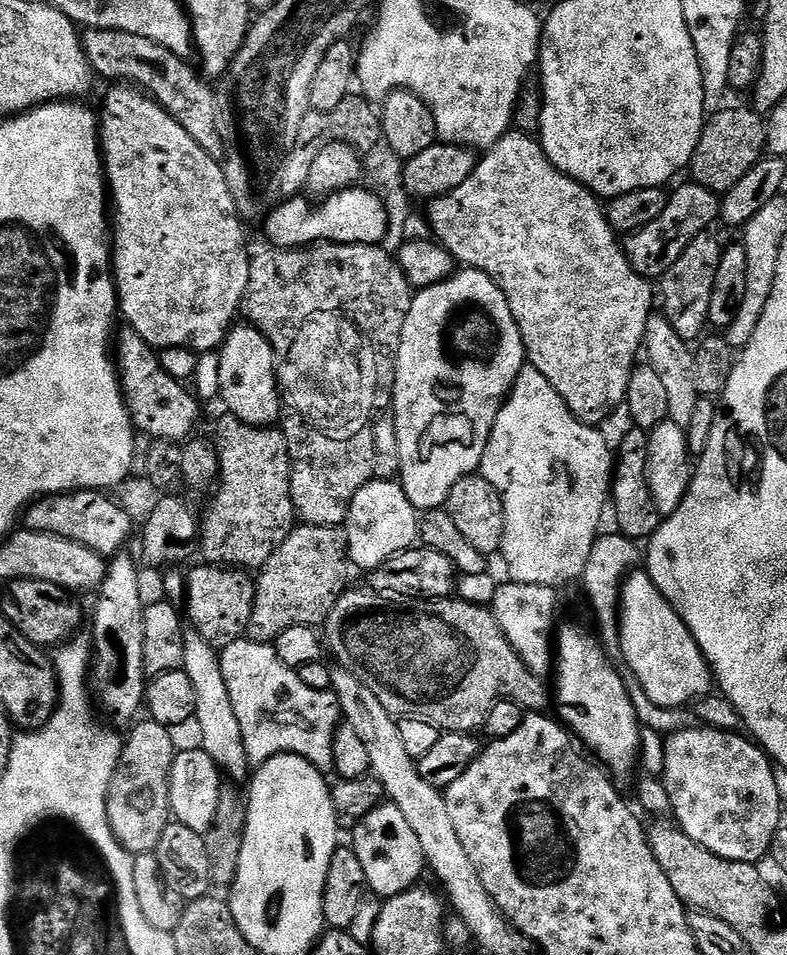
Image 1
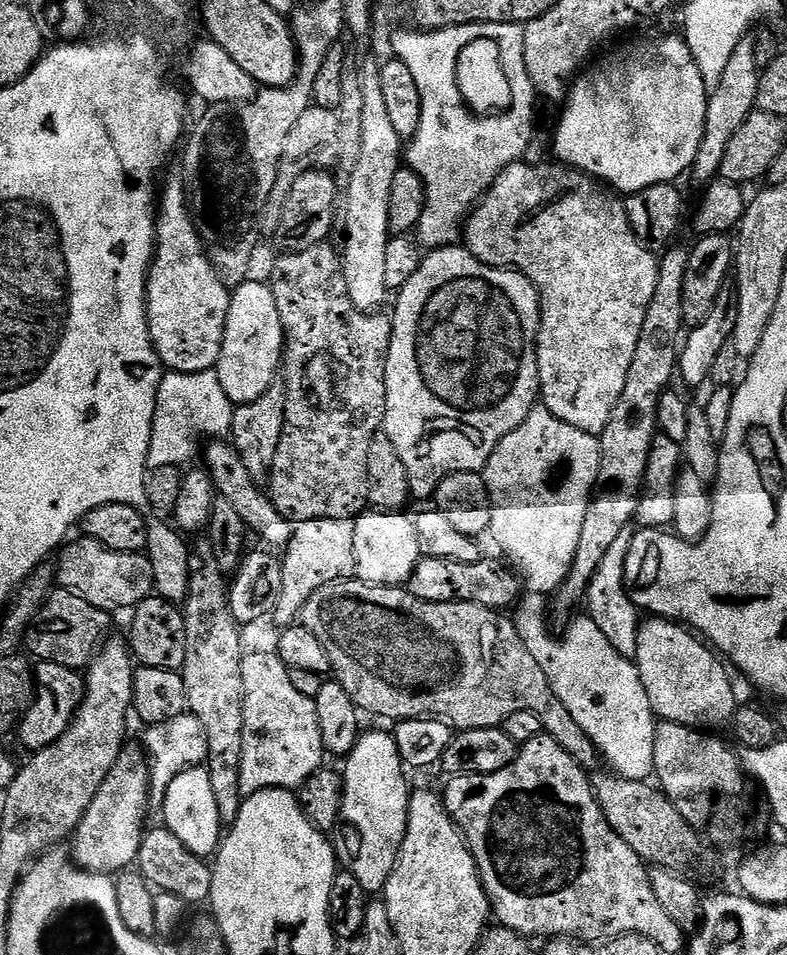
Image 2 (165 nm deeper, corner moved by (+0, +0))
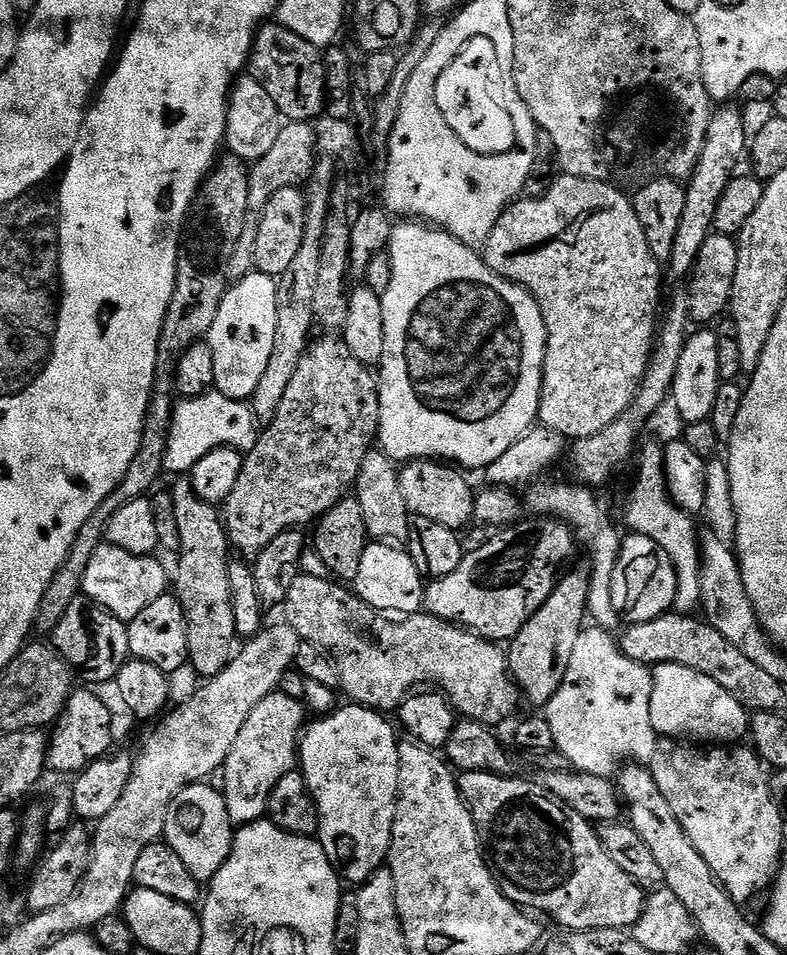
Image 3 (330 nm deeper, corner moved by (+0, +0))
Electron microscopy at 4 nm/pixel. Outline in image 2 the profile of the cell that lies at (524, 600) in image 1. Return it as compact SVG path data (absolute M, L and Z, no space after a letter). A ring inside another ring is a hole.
M528 592L515 605L515 612L514 623L526 650L534 654L534 662L542 666L542 674L546 674L550 682L550 690L554 690L558 702L570 710L570 718L574 718L586 738L590 738L603 763L609 764L612 767L609 769L621 780L651 781L658 717L652 711L650 698L646 698L646 686L642 686L635 663L610 646L587 614L577 615L567 625L568 633L561 640L555 640L548 633L550 600L547 596Z

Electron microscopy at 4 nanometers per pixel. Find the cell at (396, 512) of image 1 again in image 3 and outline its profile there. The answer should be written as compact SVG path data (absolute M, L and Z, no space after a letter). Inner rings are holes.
M369 543L364 548L362 564L352 581L353 589L360 600L379 612L400 616L415 615L421 611L426 587L419 563L392 544Z

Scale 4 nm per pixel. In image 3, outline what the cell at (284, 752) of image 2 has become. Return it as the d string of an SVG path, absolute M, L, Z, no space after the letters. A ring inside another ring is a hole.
M277 690L271 692L266 698L262 698L262 702L258 702L258 706L254 706L250 718L246 718L246 726L242 726L238 738L234 738L234 746L230 746L230 754L222 769L222 777L224 776L222 793L229 814L229 822L233 826L243 826L252 824L255 820L265 819L268 799L274 786L278 786L278 782L282 782L282 778L286 778L286 774L290 774L297 767L298 745L302 729L306 724L304 716L306 717L306 708L301 701L290 698Z

